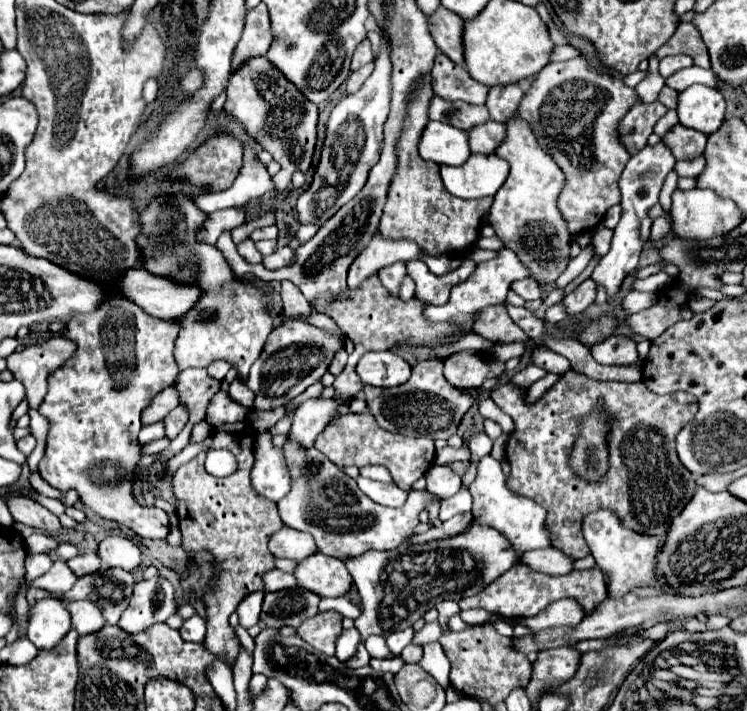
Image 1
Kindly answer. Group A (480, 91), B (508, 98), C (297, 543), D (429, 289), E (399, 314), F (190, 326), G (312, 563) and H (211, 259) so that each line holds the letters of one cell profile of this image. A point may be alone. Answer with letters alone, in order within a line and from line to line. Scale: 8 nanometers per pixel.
A
B
C
D
E
F H
G

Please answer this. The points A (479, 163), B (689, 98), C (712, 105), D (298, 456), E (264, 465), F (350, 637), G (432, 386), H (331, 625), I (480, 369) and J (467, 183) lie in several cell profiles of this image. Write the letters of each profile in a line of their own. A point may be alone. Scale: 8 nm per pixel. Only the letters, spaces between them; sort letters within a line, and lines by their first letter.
A J
B C
D
E
F
G
H
I

